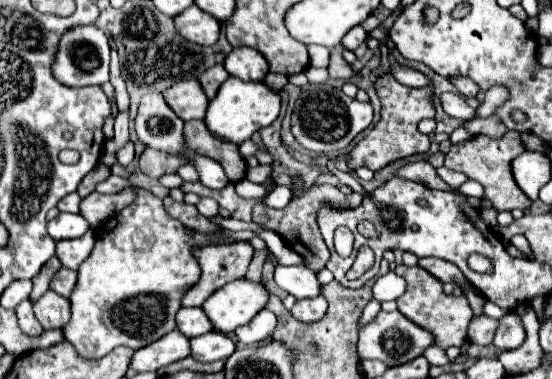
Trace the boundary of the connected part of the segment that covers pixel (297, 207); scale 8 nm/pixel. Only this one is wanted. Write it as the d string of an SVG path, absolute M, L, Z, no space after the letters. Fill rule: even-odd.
M295 180L295 198L283 208L283 210L271 210L271 208L265 208L261 202L253 208L252 220L253 222L259 222L259 224L265 224L267 228L271 228L273 232L277 232L285 244L289 248L293 248L295 252L299 252L307 266L313 270L313 272L319 272L321 268L325 268L325 262L329 260L329 248L325 246L321 234L319 234L319 226L317 226L317 208L321 208L321 204L333 204L337 208L353 208L357 204L361 204L361 196L357 192L345 196L343 192L339 192L339 188L335 186L311 186L311 188L303 188L301 186L301 180Z

